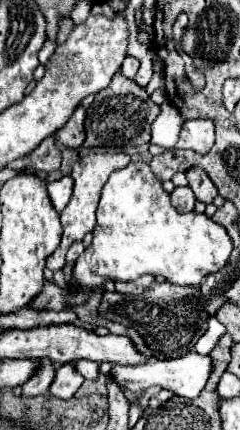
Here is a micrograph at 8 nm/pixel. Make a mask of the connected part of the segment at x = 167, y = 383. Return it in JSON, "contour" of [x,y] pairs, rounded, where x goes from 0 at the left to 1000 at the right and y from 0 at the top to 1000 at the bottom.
{"contour":[[[808,814],[783,819],[775,828],[758,833],[733,833],[733,837],[617,837],[608,847],[592,851],[475,851],[458,874],[525,907],[550,907],[550,912],[592,912],[625,898],[675,898],[675,902],[700,902],[717,907],[733,921],[758,921],[758,926],[825,926],[833,912],[850,907],[867,879],[875,879],[875,860],[883,860],[883,833],[875,828],[833,828],[817,823]]]}

